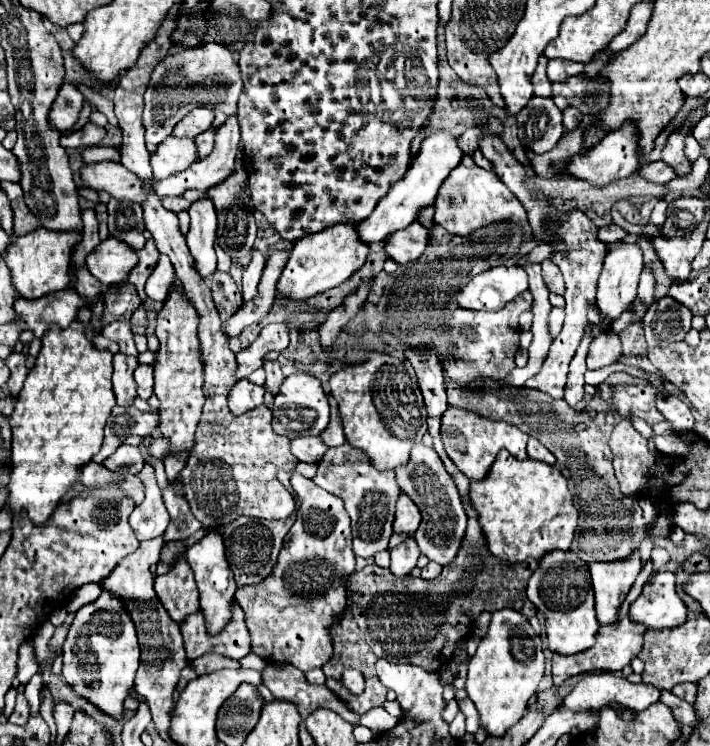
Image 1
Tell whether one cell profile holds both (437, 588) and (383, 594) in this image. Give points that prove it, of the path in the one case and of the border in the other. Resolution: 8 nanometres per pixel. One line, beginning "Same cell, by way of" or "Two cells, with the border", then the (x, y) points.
Same cell, by way of (406, 598)

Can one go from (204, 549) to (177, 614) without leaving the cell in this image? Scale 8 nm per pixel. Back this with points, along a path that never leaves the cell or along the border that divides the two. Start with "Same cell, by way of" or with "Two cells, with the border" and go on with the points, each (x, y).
Two cells, with the border (184, 555), (187, 557), (187, 562), (191, 565), (195, 580), (197, 581), (200, 609)

